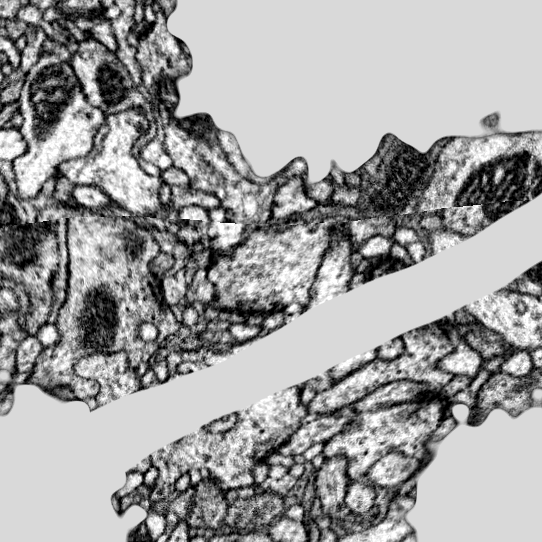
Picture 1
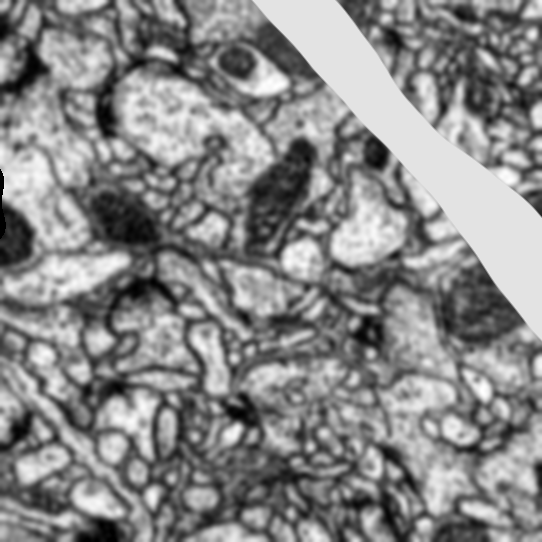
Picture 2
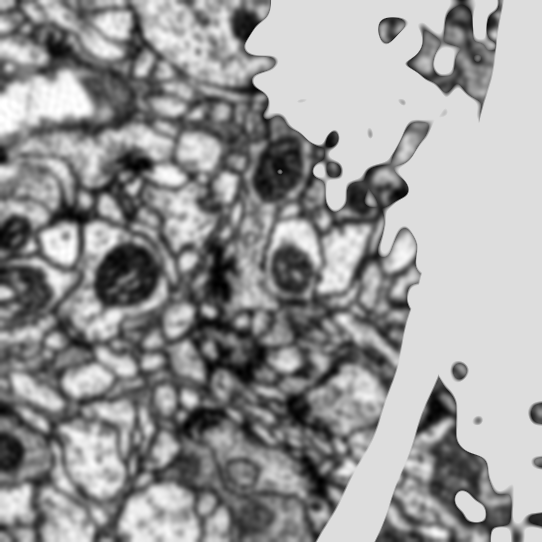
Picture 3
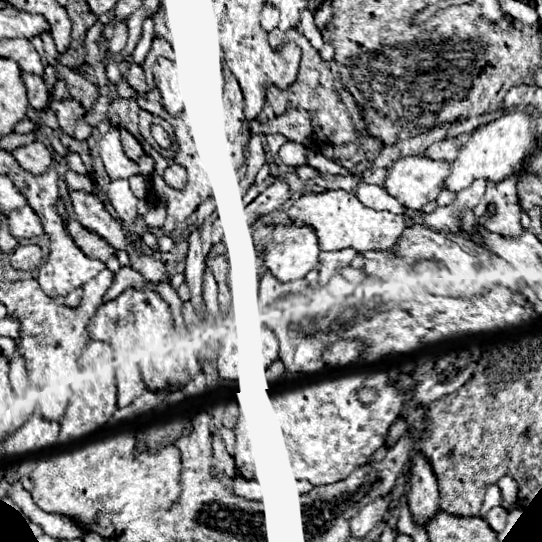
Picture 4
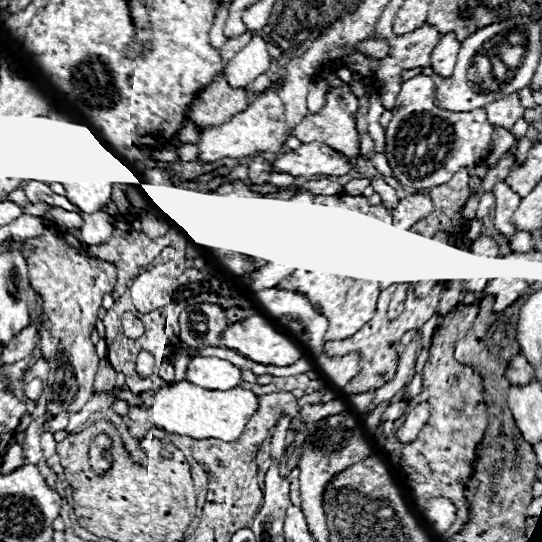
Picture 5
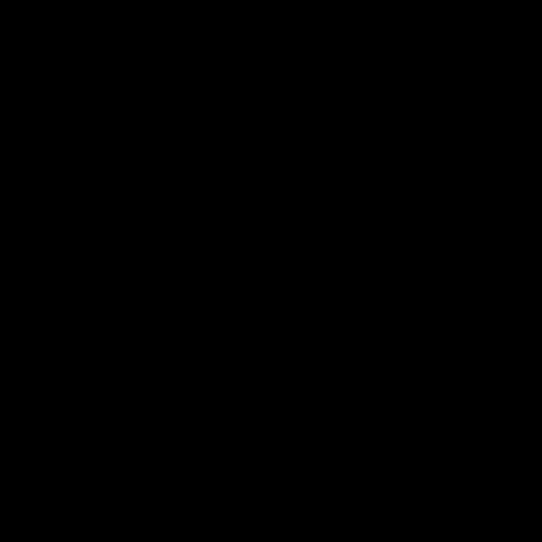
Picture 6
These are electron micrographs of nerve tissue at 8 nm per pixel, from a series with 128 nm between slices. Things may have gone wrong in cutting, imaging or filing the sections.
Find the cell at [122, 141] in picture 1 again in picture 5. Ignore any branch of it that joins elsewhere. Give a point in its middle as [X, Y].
[251, 336]

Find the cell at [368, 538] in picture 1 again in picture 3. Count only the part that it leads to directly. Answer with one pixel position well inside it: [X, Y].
[26, 389]

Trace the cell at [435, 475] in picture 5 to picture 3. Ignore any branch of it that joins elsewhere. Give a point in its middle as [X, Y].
[278, 473]

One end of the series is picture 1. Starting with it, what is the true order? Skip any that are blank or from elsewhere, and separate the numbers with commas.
1, 2, 4, 3, 5

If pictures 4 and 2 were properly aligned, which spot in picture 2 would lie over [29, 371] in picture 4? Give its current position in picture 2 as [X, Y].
[29, 378]

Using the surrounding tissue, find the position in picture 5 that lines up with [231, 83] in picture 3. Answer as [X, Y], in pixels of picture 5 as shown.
[171, 100]

